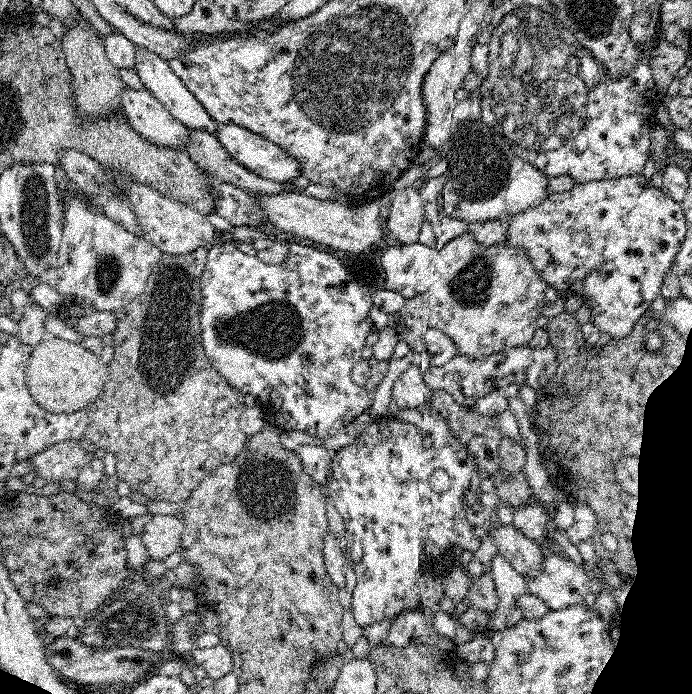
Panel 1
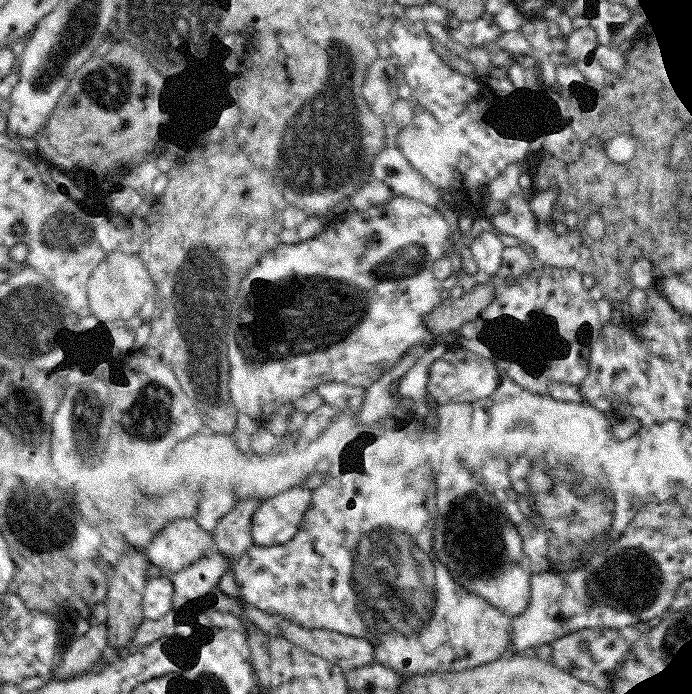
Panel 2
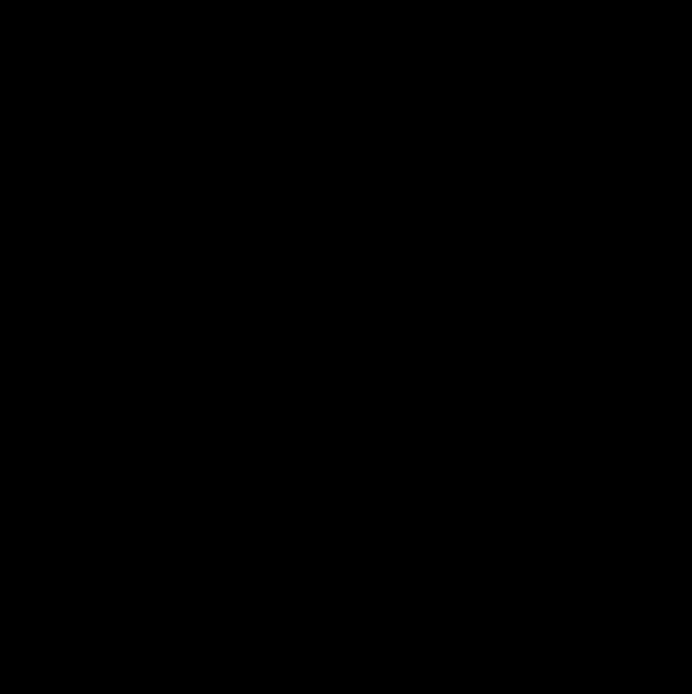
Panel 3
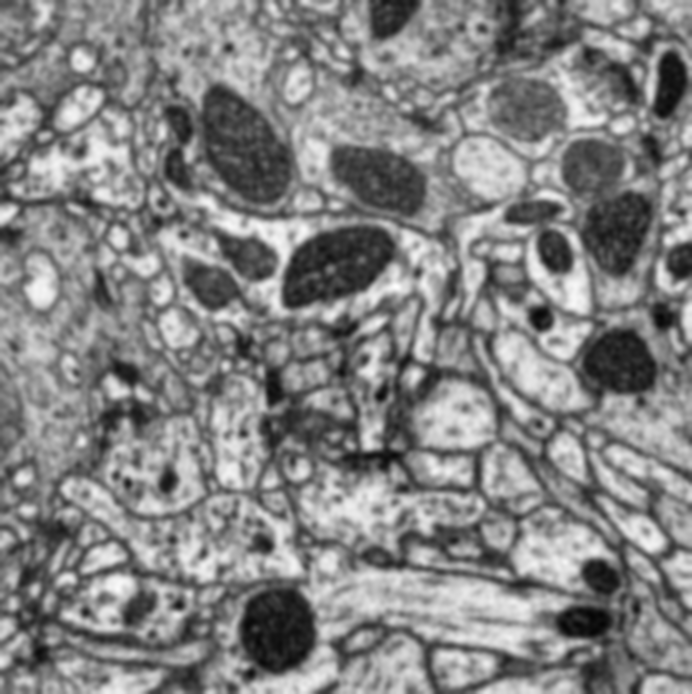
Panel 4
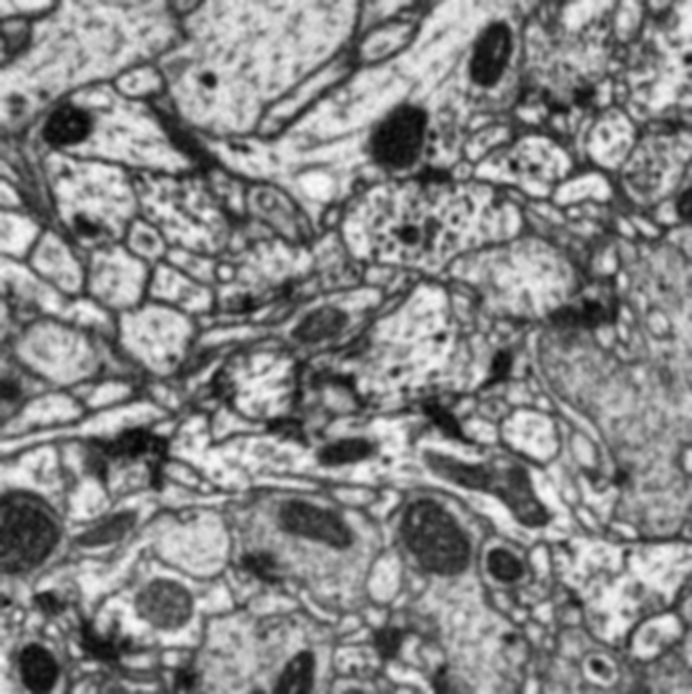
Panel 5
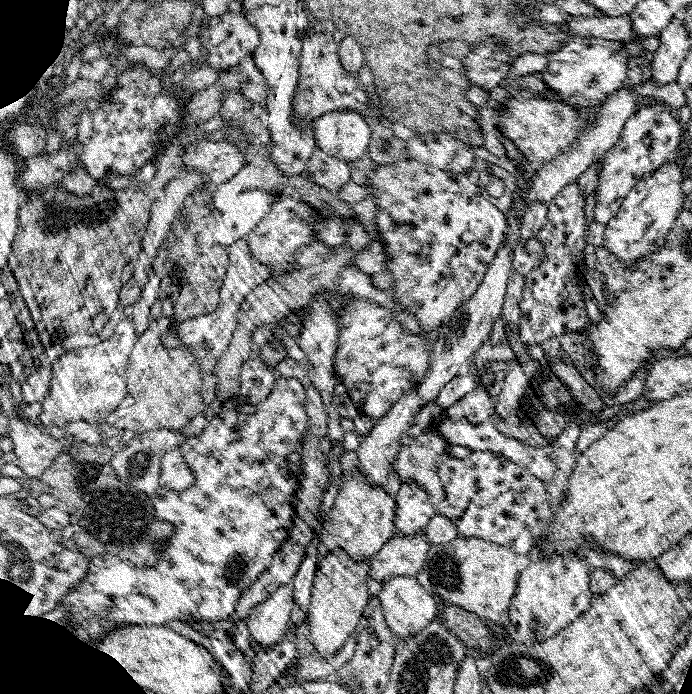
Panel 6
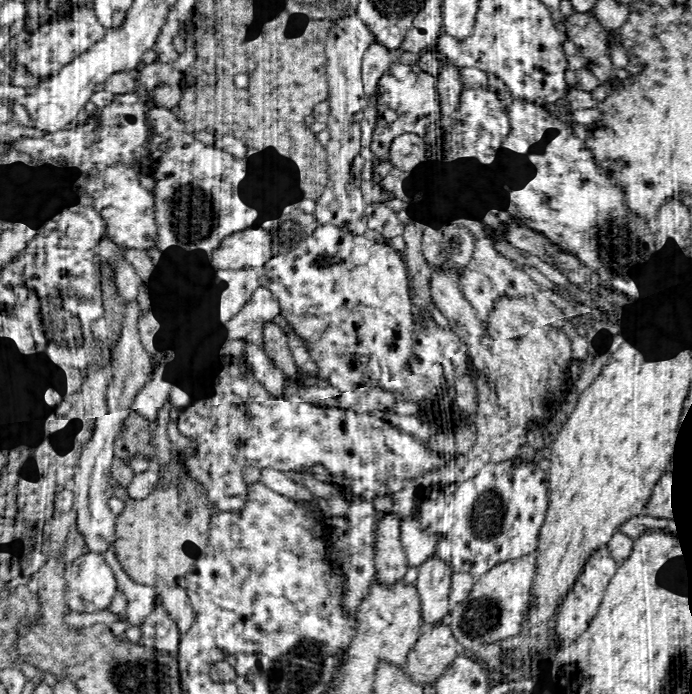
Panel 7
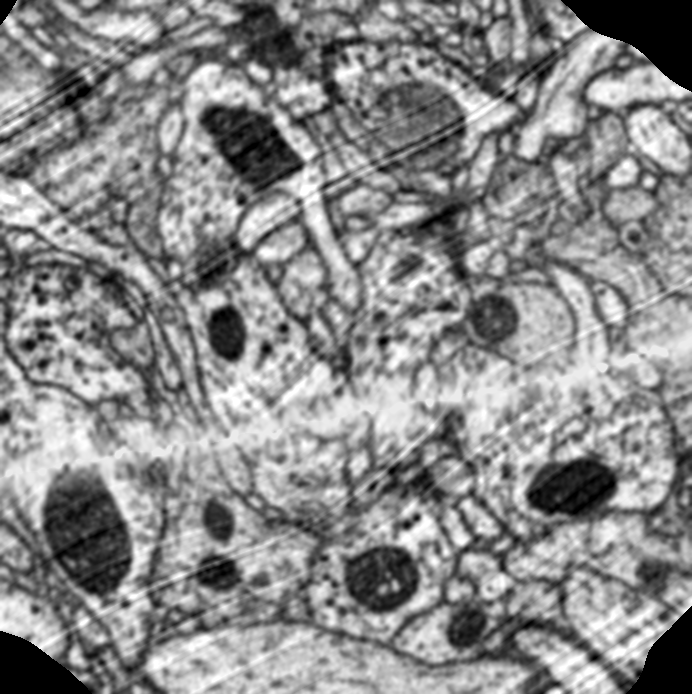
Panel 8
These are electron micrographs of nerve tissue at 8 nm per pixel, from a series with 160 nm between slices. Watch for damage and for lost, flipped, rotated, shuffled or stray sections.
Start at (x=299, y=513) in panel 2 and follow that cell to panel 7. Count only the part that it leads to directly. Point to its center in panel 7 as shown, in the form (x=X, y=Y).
(x=435, y=581)

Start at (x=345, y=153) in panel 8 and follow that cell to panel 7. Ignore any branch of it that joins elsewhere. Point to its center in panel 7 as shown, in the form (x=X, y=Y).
(x=131, y=366)

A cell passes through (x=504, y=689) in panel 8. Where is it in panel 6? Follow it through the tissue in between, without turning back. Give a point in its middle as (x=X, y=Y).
(x=641, y=486)

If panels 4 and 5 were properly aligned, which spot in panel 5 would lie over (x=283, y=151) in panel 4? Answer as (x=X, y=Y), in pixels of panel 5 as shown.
(x=395, y=541)

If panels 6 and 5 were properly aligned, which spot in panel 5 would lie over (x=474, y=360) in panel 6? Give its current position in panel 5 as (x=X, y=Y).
(x=309, y=292)

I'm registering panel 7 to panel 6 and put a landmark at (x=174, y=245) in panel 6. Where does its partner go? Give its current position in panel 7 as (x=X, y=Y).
(x=104, y=450)

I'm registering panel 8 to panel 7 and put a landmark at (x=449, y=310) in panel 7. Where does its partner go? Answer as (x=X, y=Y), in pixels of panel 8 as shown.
(x=245, y=466)

